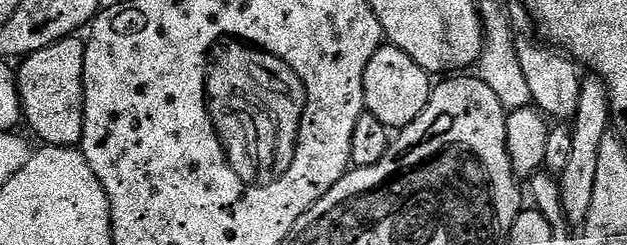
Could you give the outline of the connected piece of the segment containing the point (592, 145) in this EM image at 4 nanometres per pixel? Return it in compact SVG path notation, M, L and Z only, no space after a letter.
M597 77L581 80L579 109L572 120L572 153L566 166L560 173L562 188L562 212L571 228L583 226L592 209L592 189L596 189L596 164L600 158L600 145L611 130L610 88Z

